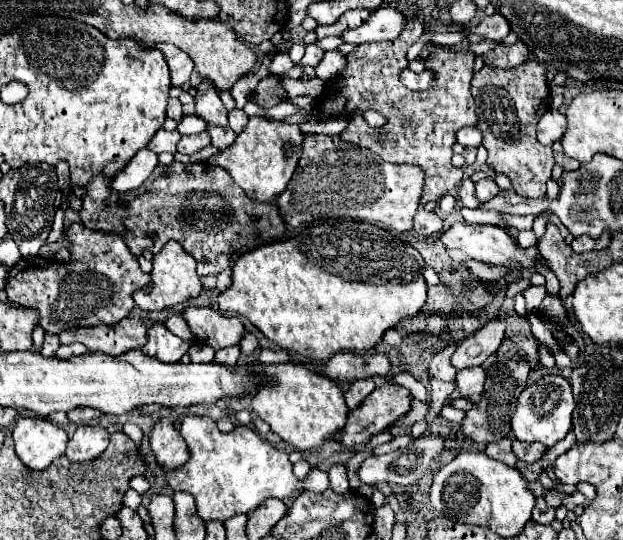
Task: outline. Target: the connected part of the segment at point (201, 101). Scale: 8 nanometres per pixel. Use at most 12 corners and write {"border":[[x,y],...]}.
{"border":[[202,82],[196,114],[208,124],[228,126],[228,112],[218,90]]}

